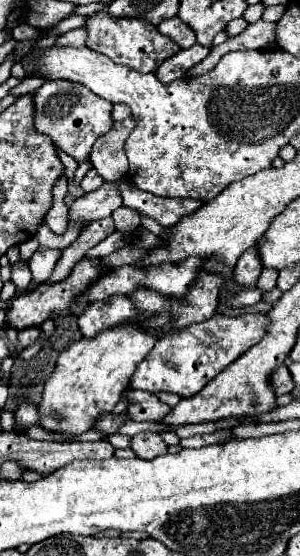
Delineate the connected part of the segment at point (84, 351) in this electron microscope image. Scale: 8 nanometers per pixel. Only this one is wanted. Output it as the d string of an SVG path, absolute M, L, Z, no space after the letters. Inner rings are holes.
M129 321L129 325L115 325L113 329L103 329L91 339L79 339L71 343L57 359L57 367L45 383L41 399L41 427L51 431L65 431L77 435L89 431L93 421L103 411L113 411L121 393L129 387L131 375L137 363L157 343L157 335L149 329L141 329L139 321ZM53 415L61 415L55 419Z

